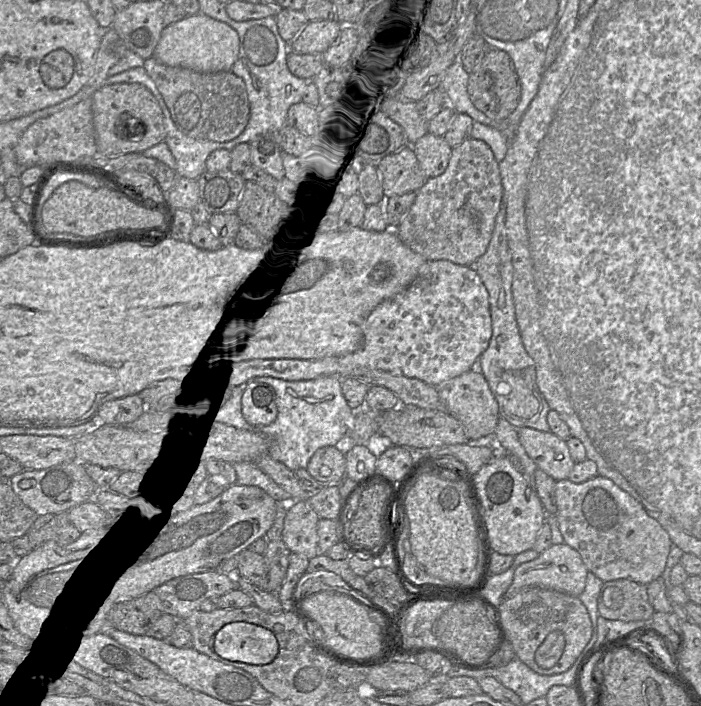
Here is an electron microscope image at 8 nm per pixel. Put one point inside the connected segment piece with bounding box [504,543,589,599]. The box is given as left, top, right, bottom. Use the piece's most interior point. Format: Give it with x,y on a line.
560,567

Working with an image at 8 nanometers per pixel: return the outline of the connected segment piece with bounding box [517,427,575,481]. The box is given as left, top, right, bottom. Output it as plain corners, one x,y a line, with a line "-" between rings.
529,427
518,428
519,441
537,467
555,481
568,479
575,462
567,441
552,432
543,432

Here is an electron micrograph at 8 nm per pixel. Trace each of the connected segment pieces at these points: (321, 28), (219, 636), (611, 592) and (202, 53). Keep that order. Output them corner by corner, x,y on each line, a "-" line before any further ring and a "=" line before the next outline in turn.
337,20
307,22
289,43
289,50
297,54
324,53
336,42
343,26
=
238,621
225,624
215,634
213,651
230,661
265,665
276,658
279,645
270,630
=
629,579
604,582
597,607
599,616
624,622
649,622
655,612
648,600
647,585
=
198,13
165,26
153,57
163,64
197,72
231,71
239,55
238,33
228,24

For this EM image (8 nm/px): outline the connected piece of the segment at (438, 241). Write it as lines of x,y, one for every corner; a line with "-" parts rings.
467,138
452,148
446,170
426,180
417,191
413,205
392,229
426,261
449,260
470,266
488,247
502,197
499,163
491,148
482,140

